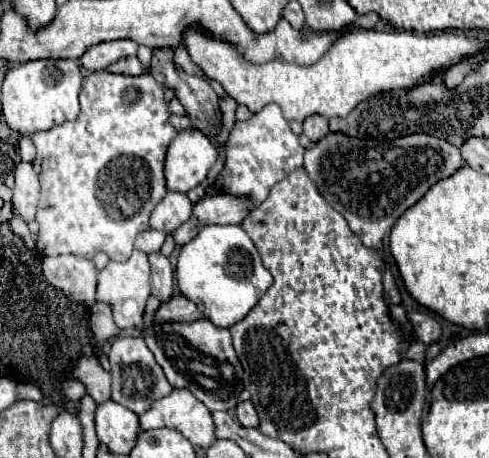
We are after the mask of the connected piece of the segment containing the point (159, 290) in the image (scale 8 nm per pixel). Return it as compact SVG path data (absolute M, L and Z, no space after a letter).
M149 253L149 263L151 263L151 293L165 303L173 295L173 269L169 265L169 259L161 253Z

